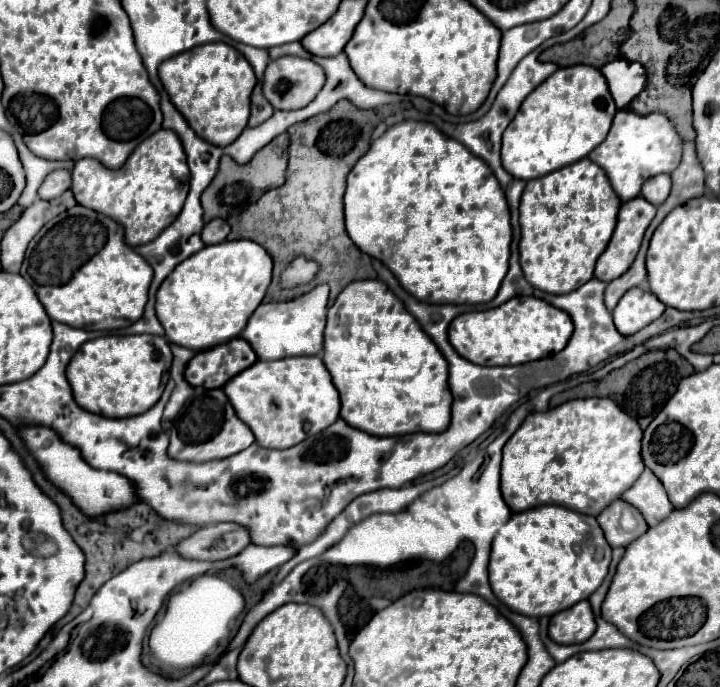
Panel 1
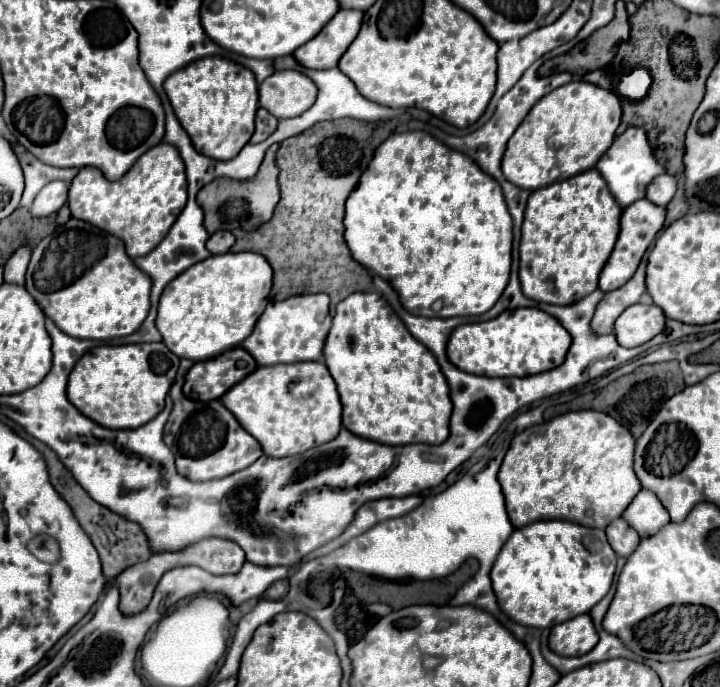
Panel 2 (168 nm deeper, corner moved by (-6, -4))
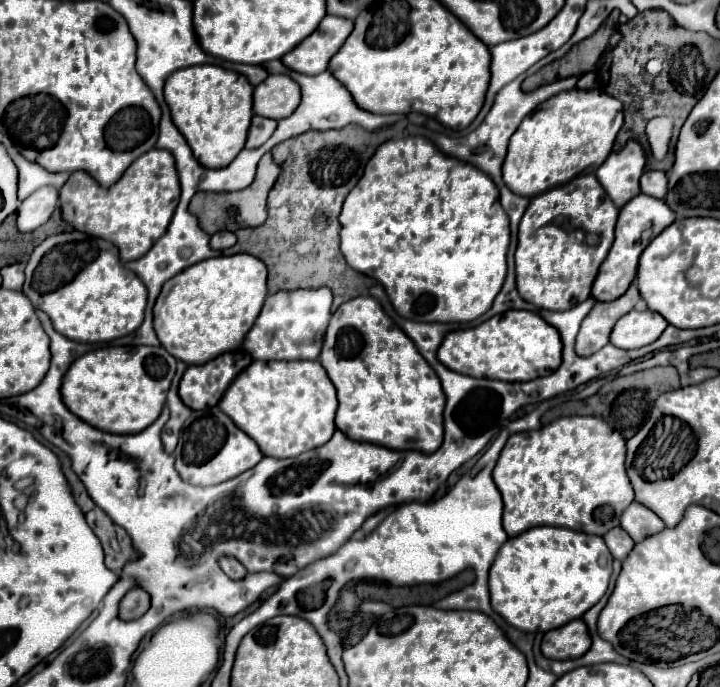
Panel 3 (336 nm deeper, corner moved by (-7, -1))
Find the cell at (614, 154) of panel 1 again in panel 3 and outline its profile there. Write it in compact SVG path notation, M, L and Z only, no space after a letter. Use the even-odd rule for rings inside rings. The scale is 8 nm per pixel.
M629 141L623 149L613 151L611 157L597 169L597 179L617 207L623 207L641 193L639 177L645 171L645 151L639 141Z

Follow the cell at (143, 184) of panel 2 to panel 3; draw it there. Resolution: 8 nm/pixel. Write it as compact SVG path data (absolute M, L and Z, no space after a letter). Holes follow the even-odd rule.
M151 149L125 171L113 187L101 187L89 173L75 171L59 191L63 219L93 237L105 237L119 247L123 263L143 257L167 229L179 203L179 175L175 159L165 149Z

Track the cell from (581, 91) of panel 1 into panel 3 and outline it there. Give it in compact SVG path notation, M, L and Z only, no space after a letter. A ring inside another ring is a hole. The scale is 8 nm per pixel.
M571 89L557 93L523 119L511 135L503 163L503 181L513 193L535 197L563 185L587 171L595 173L613 149L617 131L623 125L623 105L597 89Z

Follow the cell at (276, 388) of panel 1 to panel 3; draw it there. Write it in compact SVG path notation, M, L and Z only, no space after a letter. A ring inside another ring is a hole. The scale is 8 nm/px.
M253 361L239 377L229 385L219 401L223 413L233 417L235 425L243 429L251 439L257 441L259 449L267 457L297 457L305 449L315 449L325 445L335 433L335 413L337 395L331 379L327 377L319 361Z

